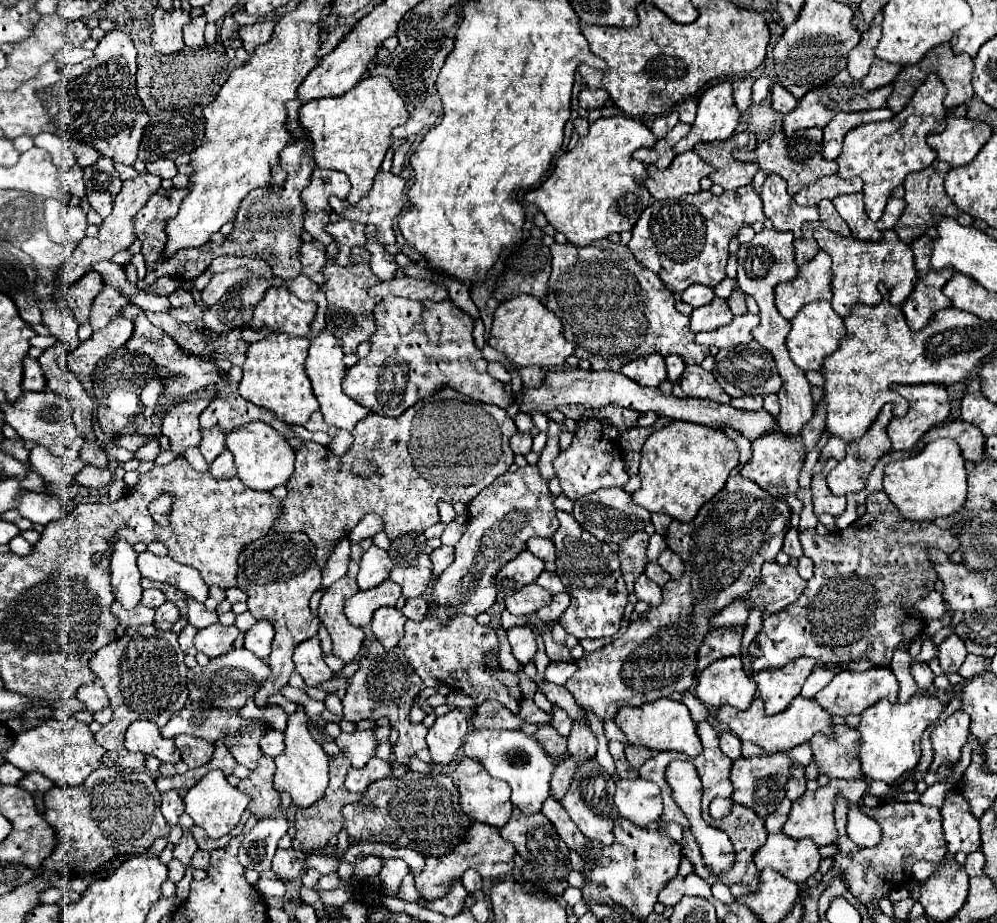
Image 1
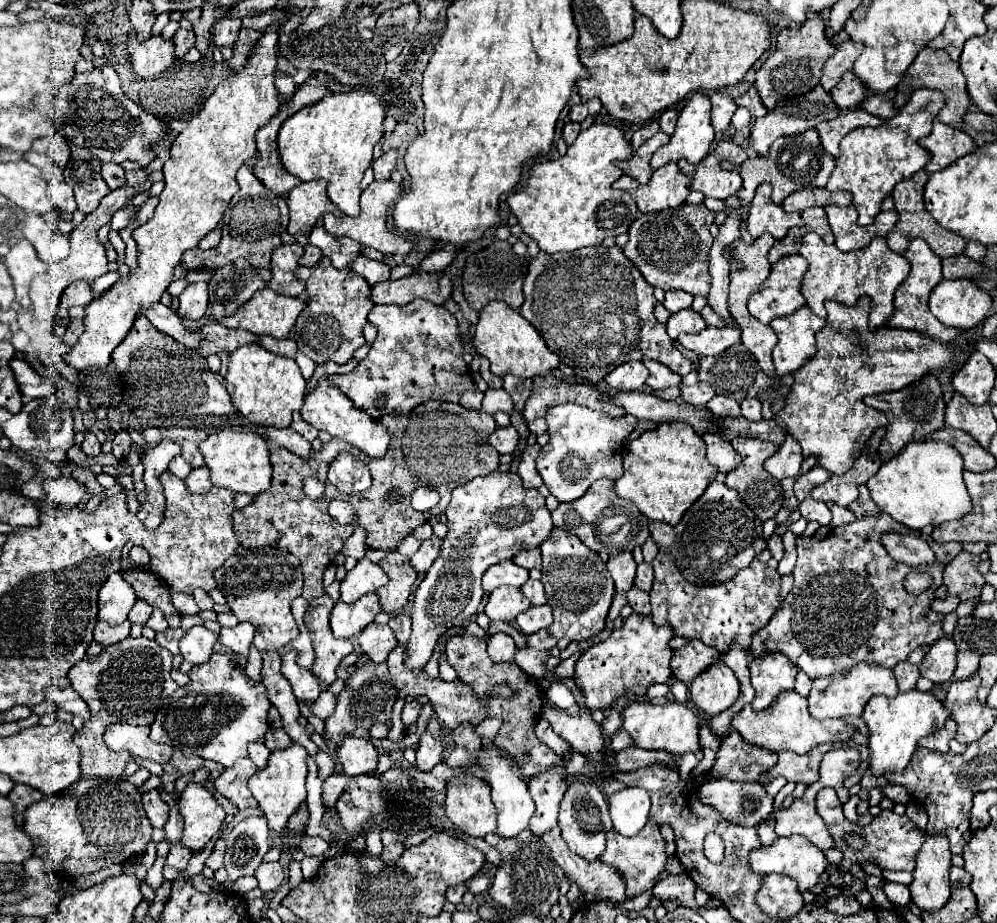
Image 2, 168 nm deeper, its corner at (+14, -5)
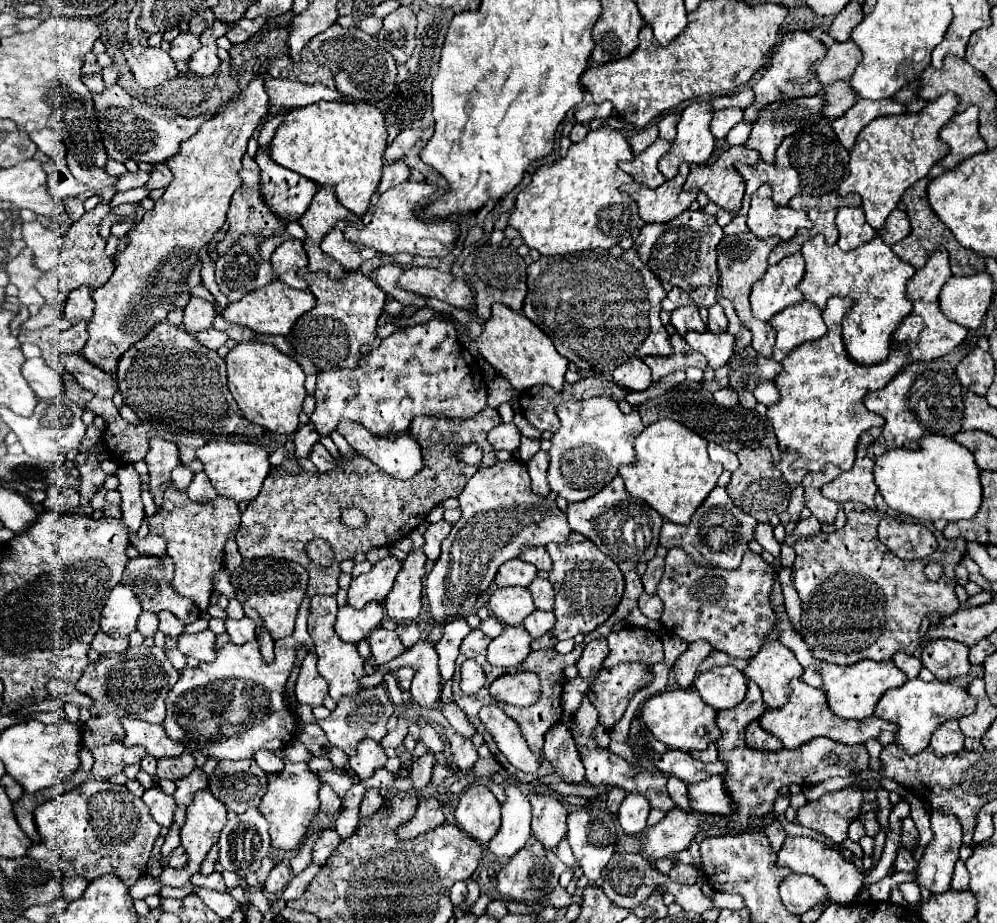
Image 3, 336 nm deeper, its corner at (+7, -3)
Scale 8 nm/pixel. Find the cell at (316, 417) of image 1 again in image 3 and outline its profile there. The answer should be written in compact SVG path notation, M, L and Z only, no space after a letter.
M303 424L295 432L293 442L295 442L295 454L297 454L297 458L309 458L313 446L319 442L319 436L317 436L317 432L315 432L315 428L311 424Z

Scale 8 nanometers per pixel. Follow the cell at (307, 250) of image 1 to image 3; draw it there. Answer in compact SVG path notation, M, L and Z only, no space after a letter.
M285 240L271 256L271 264L277 278L295 290L307 290L307 282L297 276L301 268L307 266L307 254L301 240Z

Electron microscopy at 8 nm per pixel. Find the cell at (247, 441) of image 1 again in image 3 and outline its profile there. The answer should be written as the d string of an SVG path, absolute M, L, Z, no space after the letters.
M211 440L197 450L197 458L203 462L203 470L219 496L231 498L235 502L251 502L257 498L265 476L271 472L267 450L249 442Z

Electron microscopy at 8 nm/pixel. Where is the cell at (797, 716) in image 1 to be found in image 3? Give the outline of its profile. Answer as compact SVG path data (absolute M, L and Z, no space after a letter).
M801 678L791 680L791 688L793 688L793 692L791 692L791 696L783 708L767 710L759 718L761 726L767 732L775 734L783 742L785 748L799 748L801 744L817 738L817 736L827 736L827 738L843 742L843 744L863 744L869 738L879 738L879 734L883 730L895 732L895 724L881 720L877 716L869 716L865 720L845 720L845 718L833 716L831 708L827 708L827 696L823 696L823 690L805 684Z

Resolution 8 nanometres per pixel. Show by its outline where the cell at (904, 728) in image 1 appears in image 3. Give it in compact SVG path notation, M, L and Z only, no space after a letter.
M913 678L913 680L907 680L903 686L893 688L887 694L883 694L883 698L879 700L875 708L875 716L899 726L899 730L895 732L895 744L903 746L905 752L913 756L929 746L931 734L943 722L953 720L953 718L959 720L971 714L973 710L975 710L975 698L969 696L967 688L951 684L951 682L941 682L941 680L923 682L919 678Z

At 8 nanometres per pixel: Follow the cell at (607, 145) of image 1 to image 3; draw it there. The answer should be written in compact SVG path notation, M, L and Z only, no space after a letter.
M607 126L599 130L591 130L581 142L571 144L567 156L553 166L541 166L527 188L523 188L517 196L515 210L511 212L509 226L515 228L523 242L531 248L537 250L541 256L557 256L557 254L569 254L569 252L581 252L589 248L611 248L619 244L623 238L631 236L631 230L637 226L639 214L637 214L637 204L623 194L619 188L623 184L633 182L629 174L625 174L617 162L631 162L633 152L627 144L627 140L617 132Z

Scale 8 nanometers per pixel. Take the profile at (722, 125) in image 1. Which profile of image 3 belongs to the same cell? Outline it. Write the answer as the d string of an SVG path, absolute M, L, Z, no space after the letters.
M693 102L681 112L671 150L659 160L659 170L667 180L677 176L681 162L705 164L711 158L715 148L715 138L709 130L711 118L713 110L707 102Z

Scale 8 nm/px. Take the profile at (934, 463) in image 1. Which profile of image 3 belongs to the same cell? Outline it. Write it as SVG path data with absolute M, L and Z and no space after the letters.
M931 434L925 436L919 450L889 450L881 458L875 460L875 484L881 492L883 500L897 512L903 512L915 520L927 520L935 522L939 518L945 520L963 520L973 518L981 506L981 482L979 482L979 468L975 464L973 452L969 448L961 446L953 438Z

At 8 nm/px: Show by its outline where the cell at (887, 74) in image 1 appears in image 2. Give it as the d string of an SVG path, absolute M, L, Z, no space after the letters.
M846 72L842 76L842 80L838 82L838 86L834 86L830 90L836 106L840 110L846 110L846 108L856 108L866 96L868 96L868 90L864 90L864 84L860 82L860 78L856 78L856 74Z

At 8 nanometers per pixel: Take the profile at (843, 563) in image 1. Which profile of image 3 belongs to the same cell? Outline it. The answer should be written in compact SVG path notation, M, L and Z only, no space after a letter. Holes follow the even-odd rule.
M847 502L847 524L833 532L825 534L819 532L817 536L799 538L795 542L797 560L793 564L793 584L799 592L801 604L809 606L809 610L803 610L803 626L809 630L813 628L813 634L805 634L803 640L807 642L809 650L817 660L829 662L829 664L857 664L865 658L871 660L891 660L891 656L897 650L903 650L907 654L915 654L919 648L919 628L925 614L931 614L939 610L941 616L953 614L959 608L959 600L955 596L955 566L965 556L965 540L953 538L947 540L941 532L937 534L937 550L925 560L901 560L895 554L887 552L887 548L877 538L877 524L885 516L881 510L871 510L859 502ZM927 562L941 562L943 576L937 582L929 582L923 574L923 568Z

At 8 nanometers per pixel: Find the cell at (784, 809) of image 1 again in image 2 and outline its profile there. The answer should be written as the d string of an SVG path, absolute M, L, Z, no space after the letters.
M772 818L764 820L764 822L758 826L758 836L760 836L762 846L770 846L770 844L778 838L776 832L774 832L774 820L772 820Z

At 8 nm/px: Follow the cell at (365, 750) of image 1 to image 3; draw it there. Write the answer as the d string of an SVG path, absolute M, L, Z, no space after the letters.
M365 738L363 744L359 744L357 748L357 754L349 760L351 770L363 780L371 778L377 768L385 766L385 762L387 762L387 754L383 746L371 738Z

